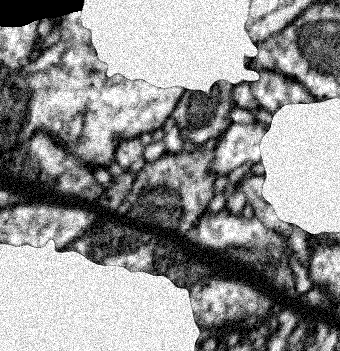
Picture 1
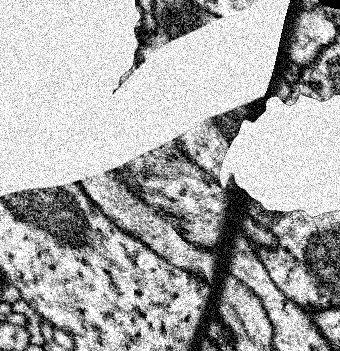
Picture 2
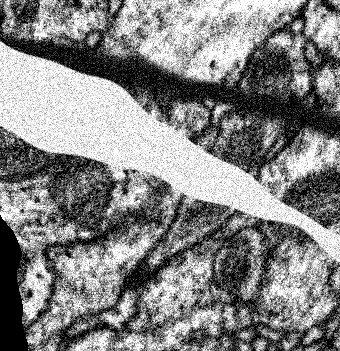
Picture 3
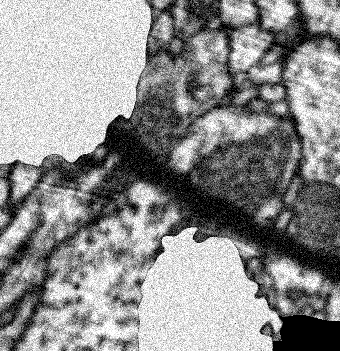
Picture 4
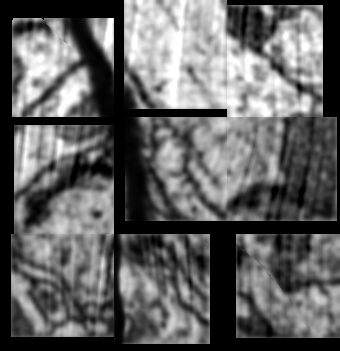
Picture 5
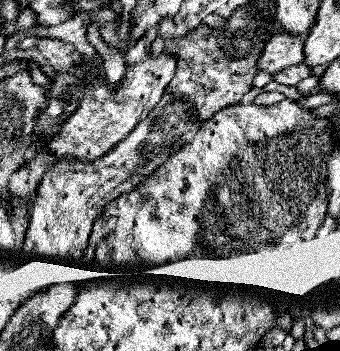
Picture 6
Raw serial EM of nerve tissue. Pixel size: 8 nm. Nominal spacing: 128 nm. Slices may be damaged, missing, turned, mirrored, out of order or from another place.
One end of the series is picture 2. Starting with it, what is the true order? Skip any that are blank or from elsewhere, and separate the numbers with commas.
2, 6, 4, 1, 3, 5

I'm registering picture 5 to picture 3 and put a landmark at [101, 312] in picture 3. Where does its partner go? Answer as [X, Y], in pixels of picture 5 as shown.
[243, 301]

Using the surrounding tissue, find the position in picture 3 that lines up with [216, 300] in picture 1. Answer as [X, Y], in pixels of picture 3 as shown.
[281, 299]

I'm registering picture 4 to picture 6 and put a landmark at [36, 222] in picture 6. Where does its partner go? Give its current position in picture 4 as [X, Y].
[43, 185]

